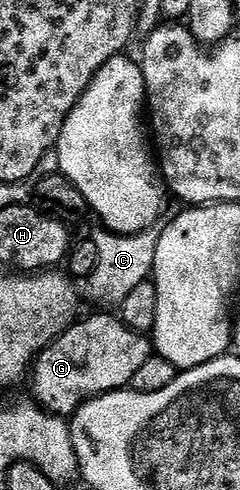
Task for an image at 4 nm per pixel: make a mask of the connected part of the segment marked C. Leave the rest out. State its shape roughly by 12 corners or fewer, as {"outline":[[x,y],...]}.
{"outline":[[161,229],[91,233],[91,298],[119,306],[156,265]]}

